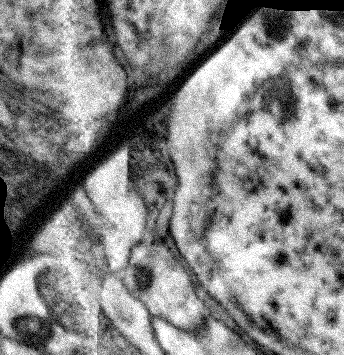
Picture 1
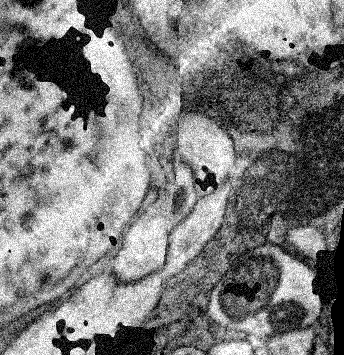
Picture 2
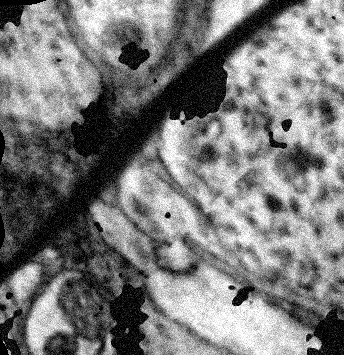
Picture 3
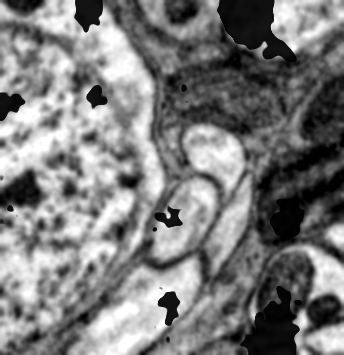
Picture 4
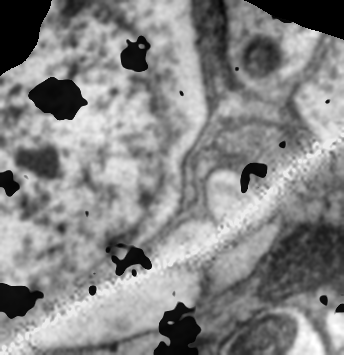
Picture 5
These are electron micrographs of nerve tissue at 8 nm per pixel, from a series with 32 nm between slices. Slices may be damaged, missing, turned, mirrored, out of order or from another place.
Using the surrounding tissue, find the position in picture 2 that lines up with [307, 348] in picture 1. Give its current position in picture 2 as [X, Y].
[12, 295]

